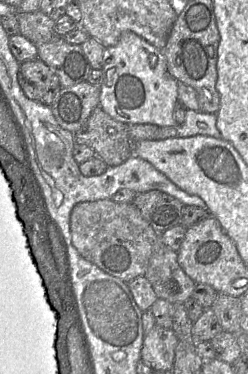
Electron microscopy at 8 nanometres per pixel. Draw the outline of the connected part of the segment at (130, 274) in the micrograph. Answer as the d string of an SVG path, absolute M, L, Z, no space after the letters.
M111 199L76 204L70 215L72 243L79 254L86 260L98 266L105 273L128 283L133 279L144 276L158 234L141 216L132 203L117 203Z

